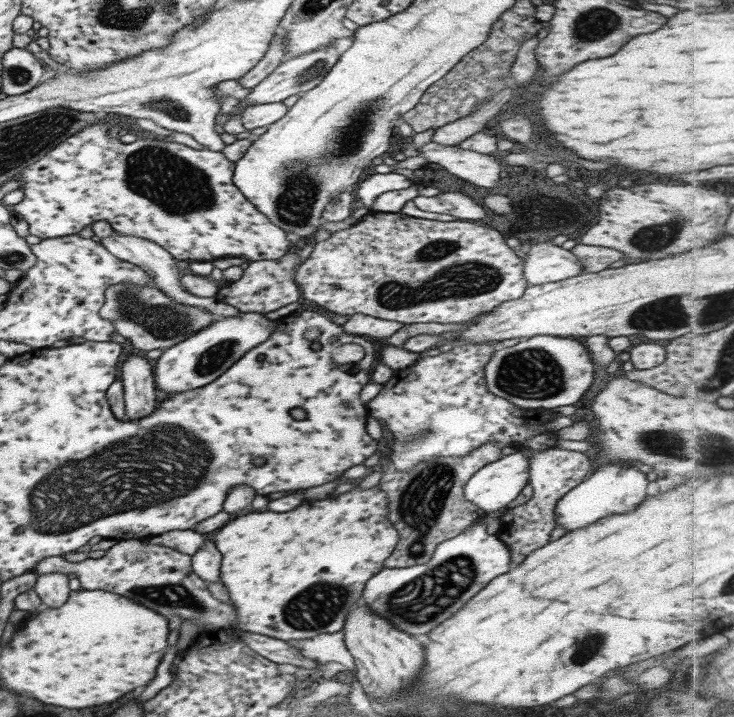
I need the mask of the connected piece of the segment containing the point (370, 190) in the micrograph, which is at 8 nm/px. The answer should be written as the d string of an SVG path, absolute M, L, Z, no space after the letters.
M393 170L385 174L374 173L363 182L359 182L355 194L357 194L357 198L363 207L369 210L369 206L372 206L375 198L382 192L407 188L412 183L405 176L393 173Z

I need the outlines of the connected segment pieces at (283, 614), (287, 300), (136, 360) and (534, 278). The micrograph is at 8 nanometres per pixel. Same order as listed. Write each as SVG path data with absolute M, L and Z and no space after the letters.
M356 485L345 494L337 494L337 496L325 498L325 500L313 500L313 506L311 504L301 504L301 506L297 506L291 512L251 512L251 514L239 516L237 520L231 520L229 524L225 524L213 536L213 542L215 542L217 550L221 552L221 570L219 570L221 574L219 574L219 580L227 588L229 600L231 600L232 606L235 606L234 609L236 610L236 620L234 620L233 627L238 628L240 631L270 636L282 641L313 638L317 634L342 630L344 618L355 606L356 601L361 598L364 584L384 567L384 560L397 544L398 532L387 518L387 511L387 499L385 493L379 489L379 486L363 490Z
M289 252L275 260L250 261L243 275L235 282L226 282L218 288L214 297L238 311L266 313L287 306L299 298L300 291L294 283L294 269L298 262L297 252Z
M134 351L129 353L120 364L119 378L121 378L126 418L135 420L135 418L147 416L156 407L156 384L150 361L144 357L143 353Z
M533 244L522 260L523 279L528 285L560 282L583 274L581 263L571 255L568 246L555 246L555 244Z

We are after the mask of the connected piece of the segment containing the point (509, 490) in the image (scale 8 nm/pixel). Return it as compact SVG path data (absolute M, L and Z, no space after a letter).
M518 450L515 453L500 456L492 463L485 464L477 472L474 472L464 484L463 495L465 500L474 504L484 513L493 511L504 512L509 504L528 483L528 466L531 450Z

